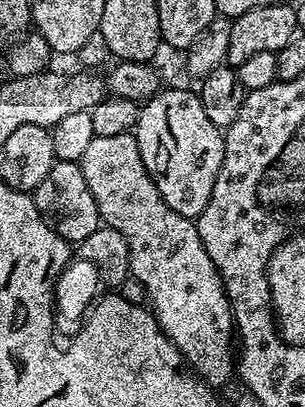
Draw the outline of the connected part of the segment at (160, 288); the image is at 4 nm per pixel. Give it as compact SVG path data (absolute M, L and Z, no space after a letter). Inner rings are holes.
M136 134L119 137L95 136L87 148L87 153L83 153L80 164L83 177L87 181L87 189L91 189L91 197L95 197L101 223L123 233L127 241L130 276L137 278L145 286L147 303L155 322L161 326L163 333L167 333L175 349L179 349L182 360L210 387L221 389L235 375L233 310L229 298L225 296L225 286L221 284L221 278L215 269L215 261L211 261L211 257L207 257L207 249L203 249L196 222L175 213L171 205L161 200L151 173L147 173L147 165L143 165Z

